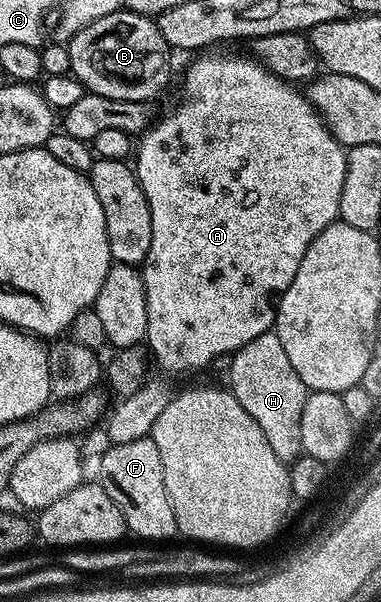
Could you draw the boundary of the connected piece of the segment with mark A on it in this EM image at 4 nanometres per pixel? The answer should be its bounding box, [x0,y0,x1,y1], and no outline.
[133,52,347,374]

